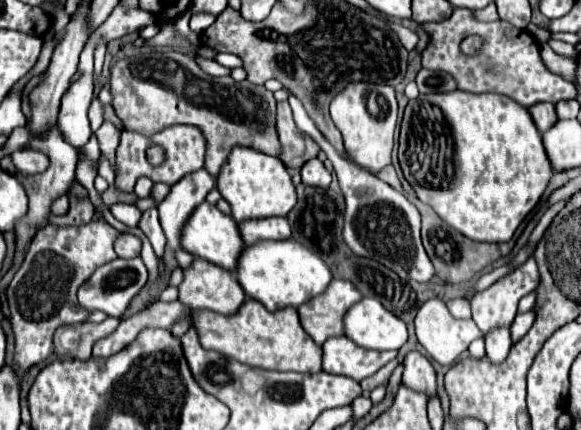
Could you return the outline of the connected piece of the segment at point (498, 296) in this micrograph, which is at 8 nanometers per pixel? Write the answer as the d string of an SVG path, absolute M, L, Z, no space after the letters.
M533 256L529 257L524 265L520 265L514 273L510 275L504 275L502 279L498 279L494 285L490 285L488 289L484 291L478 291L472 299L470 299L470 305L472 305L472 319L476 321L478 329L486 335L492 327L496 325L508 325L514 321L516 317L516 311L518 311L518 301L528 295L530 291L534 291L538 287L538 265L536 265L536 259Z

